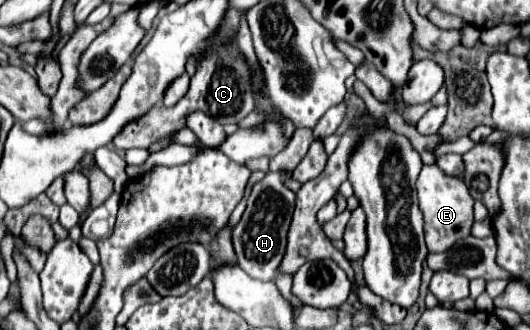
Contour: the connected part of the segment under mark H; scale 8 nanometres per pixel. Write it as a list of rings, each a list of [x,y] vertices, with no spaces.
[[[267,171],[265,177],[251,187],[247,209],[241,221],[233,227],[233,249],[237,255],[237,263],[245,273],[249,273],[249,277],[259,281],[275,279],[277,267],[287,247],[287,231],[293,217],[293,205],[295,193],[283,185],[283,177],[279,173]]]

